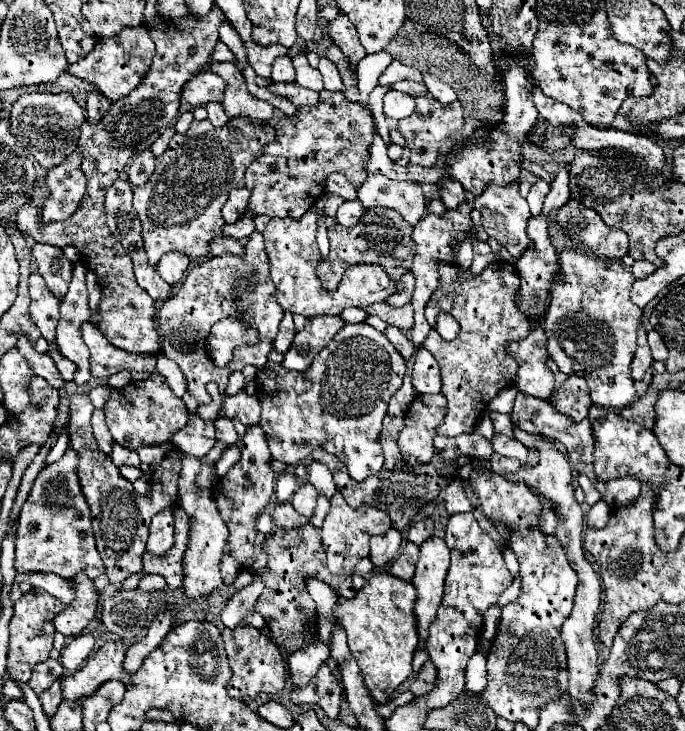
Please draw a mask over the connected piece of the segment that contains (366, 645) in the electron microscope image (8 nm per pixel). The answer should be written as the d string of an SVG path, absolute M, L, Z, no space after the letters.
M372 573L352 599L338 599L336 617L348 633L348 647L356 657L364 681L376 699L386 703L394 689L412 675L412 657L418 647L418 621L414 615L416 587L392 573Z

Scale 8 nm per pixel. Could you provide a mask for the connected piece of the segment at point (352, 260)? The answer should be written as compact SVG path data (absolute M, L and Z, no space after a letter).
M384 207L366 209L364 217L354 227L342 227L338 223L328 227L328 237L330 257L318 263L318 275L326 287L336 287L340 275L352 265L380 265L384 271L388 271L388 277L392 281L400 281L404 271L412 267L416 253L416 247L412 243L412 227L398 211Z

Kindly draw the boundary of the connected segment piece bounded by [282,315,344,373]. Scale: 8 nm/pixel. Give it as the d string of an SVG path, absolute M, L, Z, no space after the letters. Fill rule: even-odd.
M340 315L336 317L316 317L310 319L308 325L296 333L292 347L284 355L282 367L288 371L304 373L312 365L312 359L324 349L332 337L338 333L338 329L344 327L344 321Z

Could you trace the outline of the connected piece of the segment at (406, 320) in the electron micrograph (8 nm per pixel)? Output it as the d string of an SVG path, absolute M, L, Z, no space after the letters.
M376 303L376 305L368 305L364 309L368 315L378 315L382 321L396 325L400 329L410 329L414 319L412 319L412 305L404 305L404 307L392 307L388 303Z

